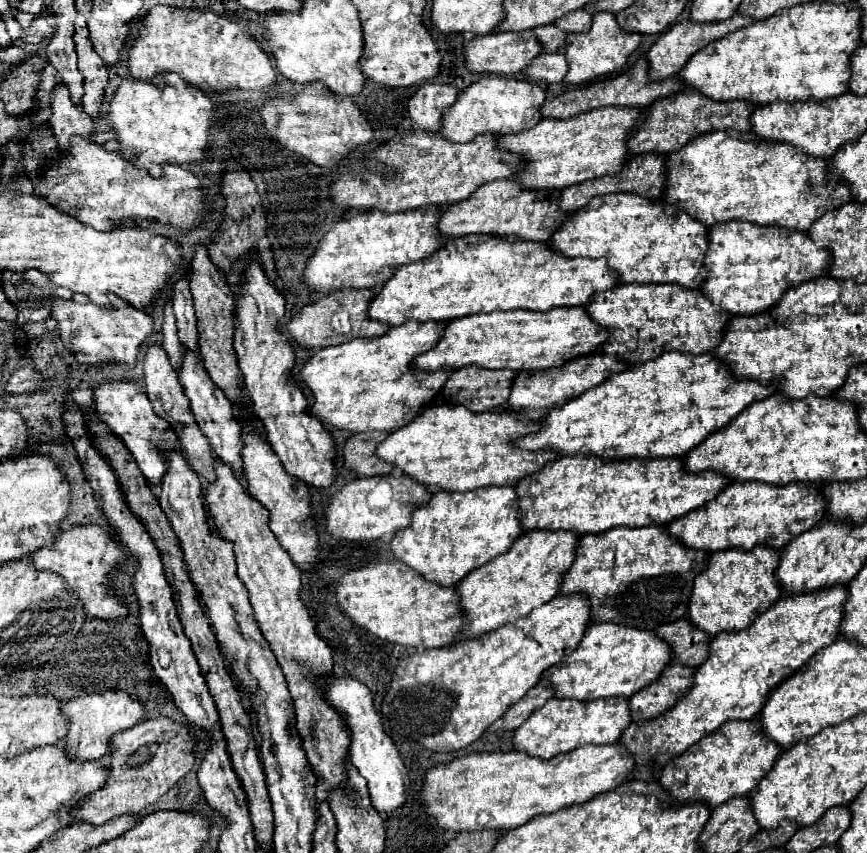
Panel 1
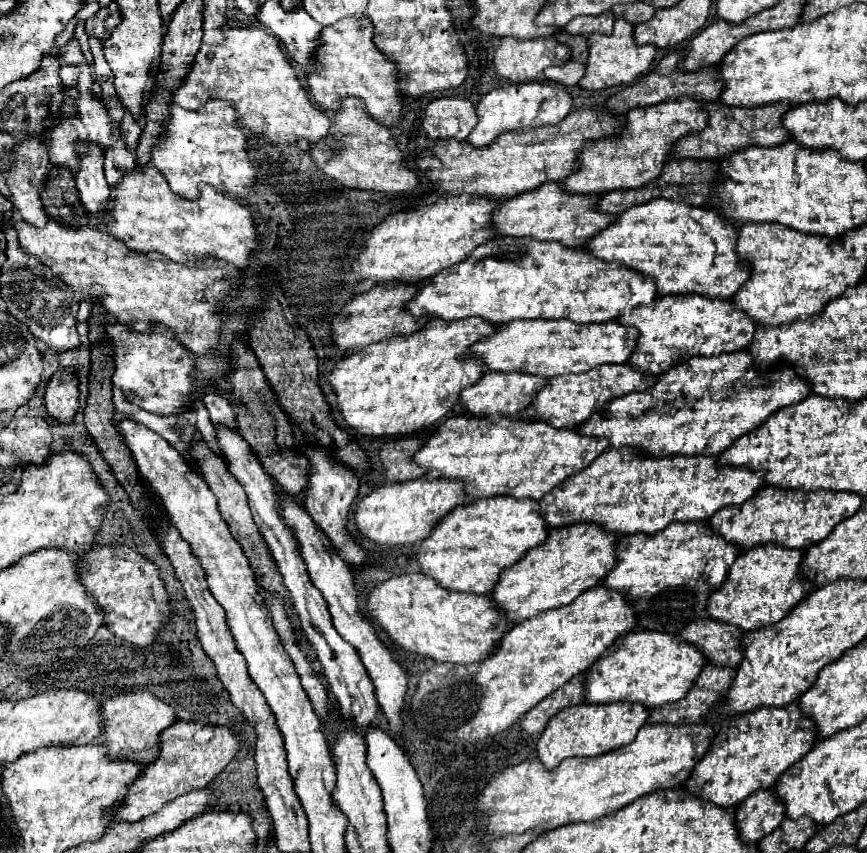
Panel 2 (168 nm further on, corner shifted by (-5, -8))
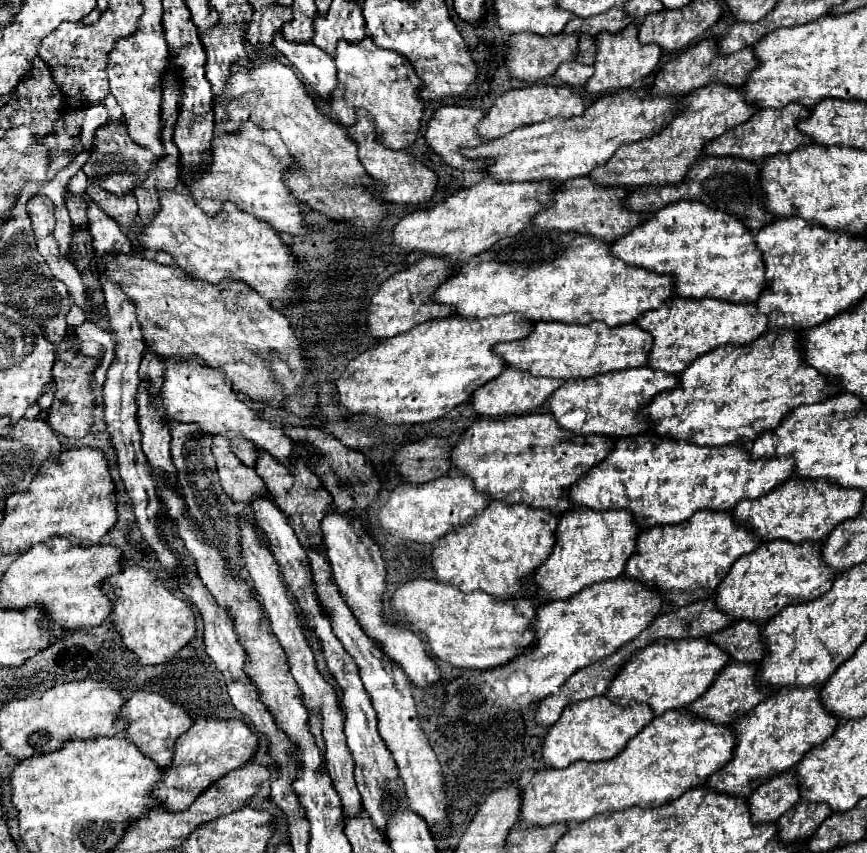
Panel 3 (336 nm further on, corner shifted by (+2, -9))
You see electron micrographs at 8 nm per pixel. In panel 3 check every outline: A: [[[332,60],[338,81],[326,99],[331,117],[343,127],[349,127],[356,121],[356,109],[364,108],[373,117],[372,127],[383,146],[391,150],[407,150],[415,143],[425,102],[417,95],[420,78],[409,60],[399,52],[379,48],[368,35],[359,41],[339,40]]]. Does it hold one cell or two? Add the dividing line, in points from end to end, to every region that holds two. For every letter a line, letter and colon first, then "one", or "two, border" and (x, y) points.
A: one

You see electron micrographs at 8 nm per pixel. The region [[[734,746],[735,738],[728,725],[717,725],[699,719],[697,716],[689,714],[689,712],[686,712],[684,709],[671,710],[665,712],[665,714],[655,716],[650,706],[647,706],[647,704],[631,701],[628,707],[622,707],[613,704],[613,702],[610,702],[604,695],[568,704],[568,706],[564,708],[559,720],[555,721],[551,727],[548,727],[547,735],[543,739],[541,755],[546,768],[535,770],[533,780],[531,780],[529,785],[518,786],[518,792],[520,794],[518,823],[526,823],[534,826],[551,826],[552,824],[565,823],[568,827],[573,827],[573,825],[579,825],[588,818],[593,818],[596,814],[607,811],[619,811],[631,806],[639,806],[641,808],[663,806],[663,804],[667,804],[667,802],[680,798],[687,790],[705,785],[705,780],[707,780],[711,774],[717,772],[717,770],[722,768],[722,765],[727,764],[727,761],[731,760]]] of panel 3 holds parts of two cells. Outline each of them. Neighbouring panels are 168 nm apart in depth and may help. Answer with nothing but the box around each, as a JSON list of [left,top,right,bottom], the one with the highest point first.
[[541,695,655,769],[518,710,735,826]]

